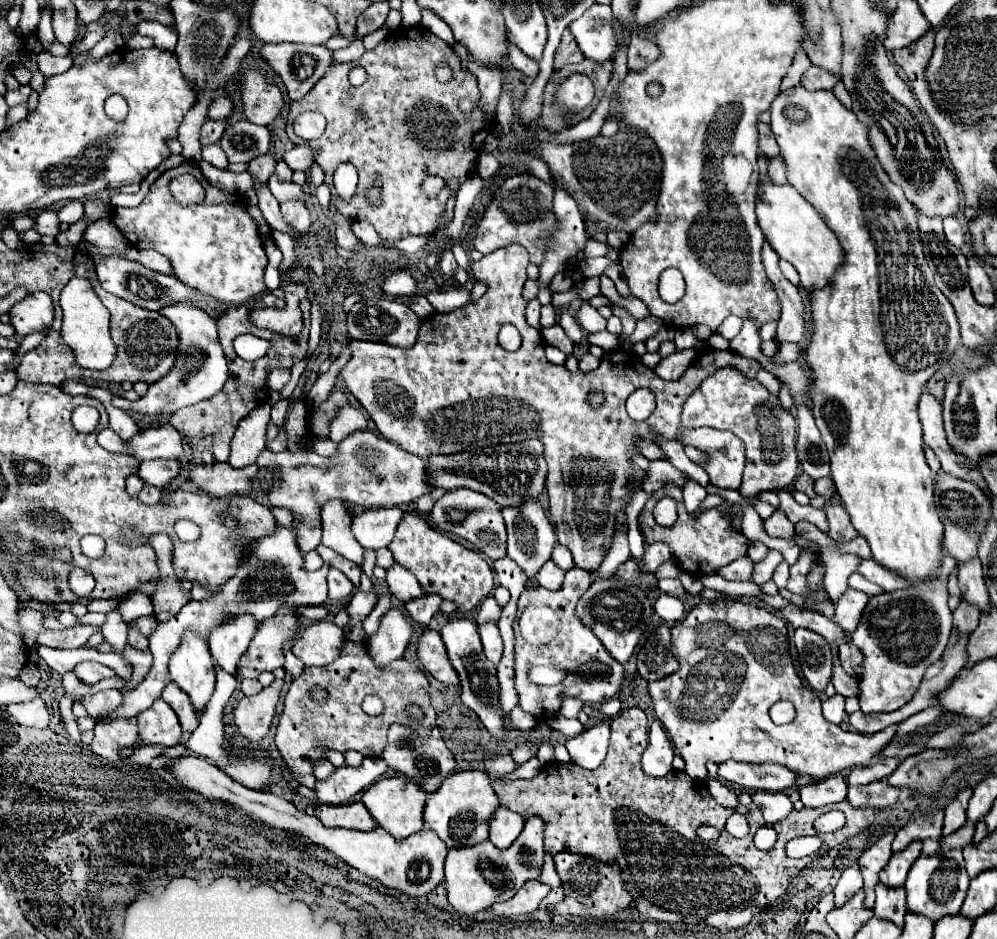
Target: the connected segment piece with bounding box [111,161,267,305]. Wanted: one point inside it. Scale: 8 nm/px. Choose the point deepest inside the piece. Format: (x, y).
(214, 246)

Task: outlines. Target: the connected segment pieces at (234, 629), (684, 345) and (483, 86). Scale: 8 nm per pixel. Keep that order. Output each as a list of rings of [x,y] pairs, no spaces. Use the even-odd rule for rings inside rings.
[[[241,615],[241,617],[231,617],[225,621],[225,625],[217,627],[209,635],[209,649],[211,655],[219,661],[219,665],[235,675],[237,671],[237,661],[245,653],[249,641],[253,639],[257,631],[257,621],[253,621],[253,615]]]
[[[679,329],[679,331],[675,331],[673,343],[675,343],[677,351],[683,351],[683,349],[691,349],[697,343],[697,337],[693,335],[691,329]]]
[[[471,61],[467,65],[467,69],[479,81],[479,91],[481,91],[479,109],[485,113],[485,119],[493,119],[495,117],[495,109],[497,109],[497,101],[499,101],[499,95],[501,95],[501,75],[503,75],[501,69],[483,67],[477,61]]]

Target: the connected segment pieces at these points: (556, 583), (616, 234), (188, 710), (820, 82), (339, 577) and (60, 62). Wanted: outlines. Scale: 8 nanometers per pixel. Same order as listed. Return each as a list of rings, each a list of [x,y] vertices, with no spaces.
[[[547,561],[543,569],[539,569],[537,583],[545,589],[559,589],[563,585],[563,577],[565,577],[565,571],[561,571],[553,561]]]
[[[610,231],[607,234],[607,243],[614,249],[622,249],[629,239],[630,235],[625,231]]]
[[[169,683],[163,691],[163,699],[173,707],[173,711],[177,713],[179,723],[185,731],[197,729],[197,713],[193,709],[193,703],[189,701],[187,693],[181,693],[181,689],[177,689],[177,685]]]
[[[811,65],[811,67],[803,73],[803,77],[801,77],[801,85],[803,85],[805,89],[809,89],[809,91],[833,89],[833,85],[835,85],[837,81],[841,81],[841,77],[837,77],[837,75],[833,75],[833,73],[827,73],[825,69],[815,67],[815,65]]]
[[[331,569],[329,571],[327,583],[329,583],[329,599],[331,601],[343,601],[343,599],[353,595],[355,585],[339,569]]]
[[[41,51],[37,55],[37,65],[39,65],[39,71],[45,75],[45,77],[51,77],[51,75],[59,75],[67,69],[71,69],[73,65],[73,57],[53,57],[51,53],[47,51]]]

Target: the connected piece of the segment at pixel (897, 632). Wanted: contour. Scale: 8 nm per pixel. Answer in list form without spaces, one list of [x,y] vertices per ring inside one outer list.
[[[945,557],[935,579],[869,599],[857,631],[849,635],[865,655],[865,673],[859,681],[863,713],[889,713],[909,703],[927,667],[943,655],[953,629],[951,611],[947,607],[947,579],[955,563],[953,557]]]

